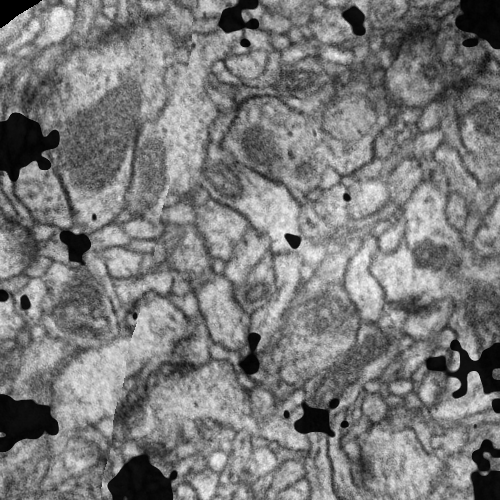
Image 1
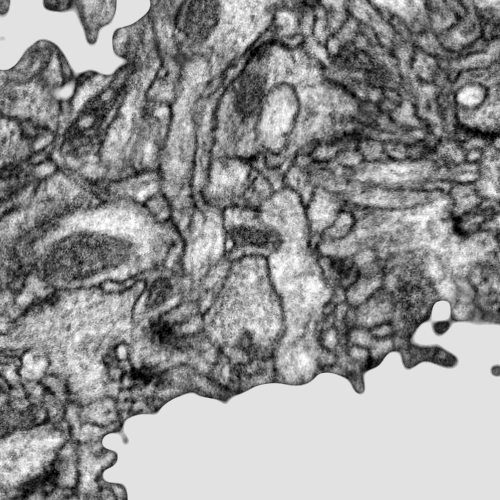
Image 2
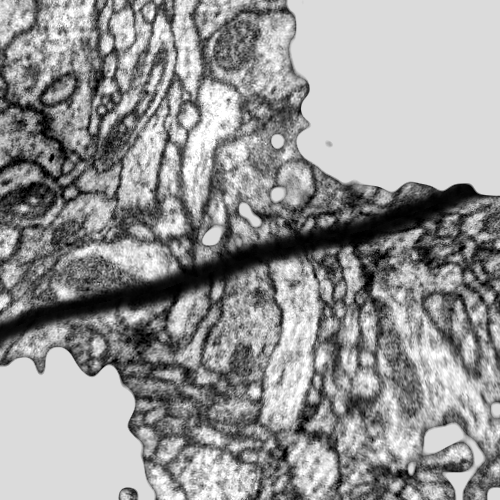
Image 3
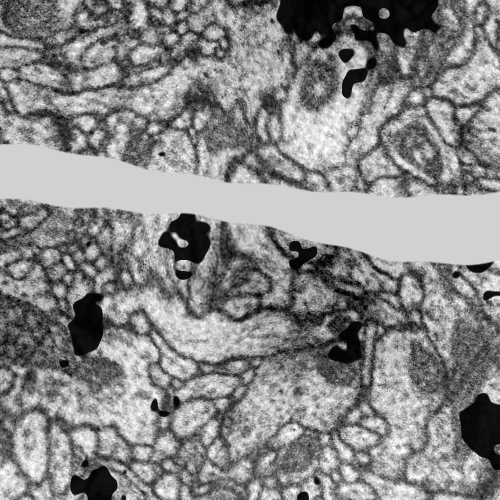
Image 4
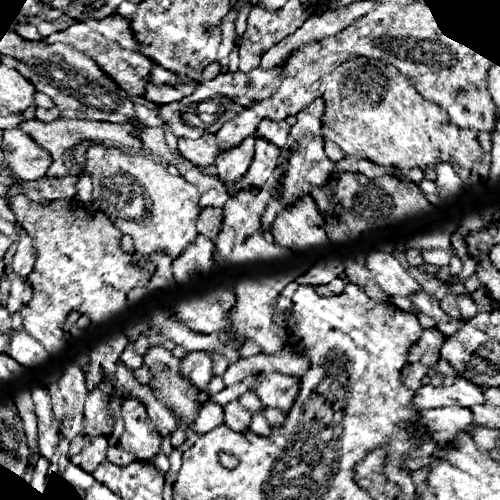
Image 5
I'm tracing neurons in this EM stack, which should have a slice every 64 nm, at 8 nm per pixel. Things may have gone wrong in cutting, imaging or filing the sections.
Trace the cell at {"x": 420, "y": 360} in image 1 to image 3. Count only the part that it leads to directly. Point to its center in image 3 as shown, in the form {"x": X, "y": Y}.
{"x": 368, "y": 326}

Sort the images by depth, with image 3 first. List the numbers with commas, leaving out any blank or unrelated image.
3, 2, 5, 4, 1

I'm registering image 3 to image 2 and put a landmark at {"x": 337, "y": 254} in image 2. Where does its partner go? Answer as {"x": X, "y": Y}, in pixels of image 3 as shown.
{"x": 330, "y": 267}

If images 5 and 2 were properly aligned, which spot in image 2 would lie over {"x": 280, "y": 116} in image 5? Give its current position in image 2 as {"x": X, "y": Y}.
{"x": 151, "y": 79}

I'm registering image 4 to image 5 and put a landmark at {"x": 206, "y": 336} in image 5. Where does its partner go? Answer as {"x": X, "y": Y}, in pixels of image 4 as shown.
{"x": 110, "y": 242}

